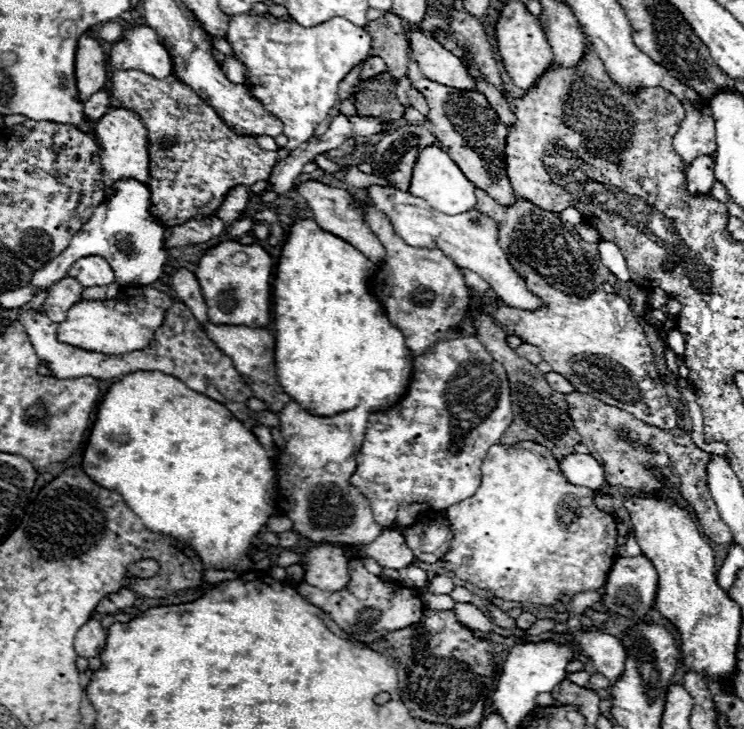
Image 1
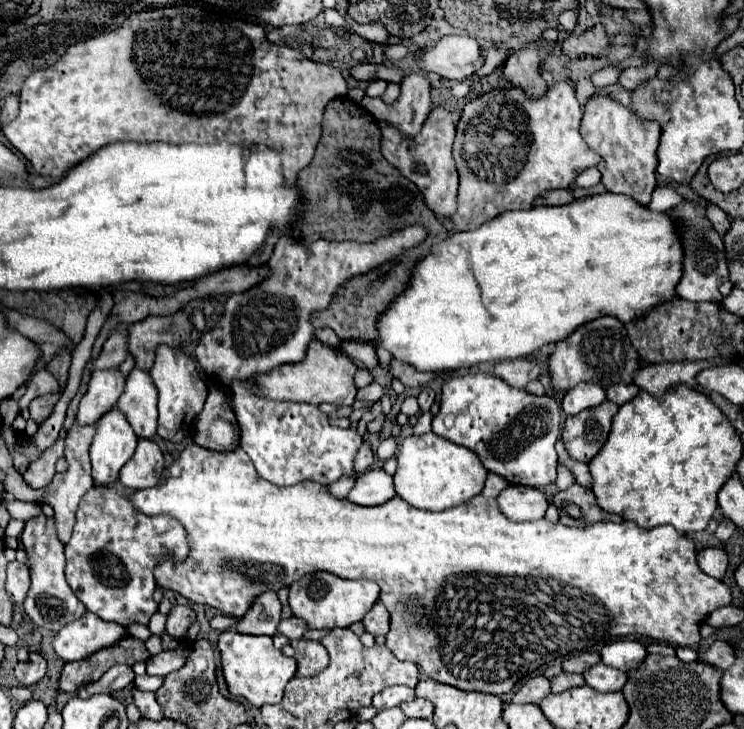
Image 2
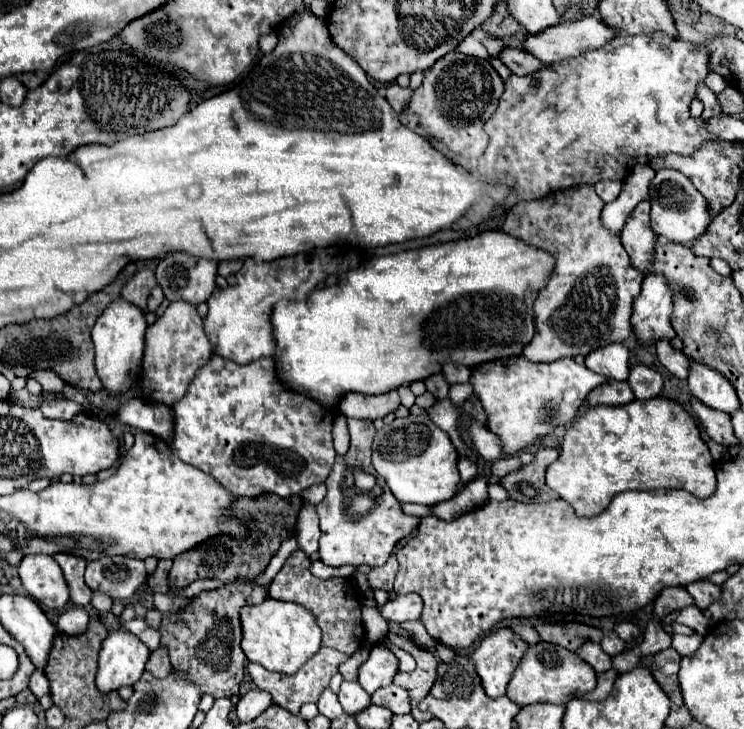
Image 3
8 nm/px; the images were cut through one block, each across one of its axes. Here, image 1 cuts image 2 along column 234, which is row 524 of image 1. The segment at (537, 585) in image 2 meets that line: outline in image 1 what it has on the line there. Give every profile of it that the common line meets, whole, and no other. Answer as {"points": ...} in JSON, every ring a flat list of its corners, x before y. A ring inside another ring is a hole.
{"points":[[526,442,526,448,522,446,502,446,502,444,494,444,488,452,486,458,482,462,482,482,480,488,476,490,476,494,460,504,456,504,454,508,450,508,446,512,450,530,452,530,452,540,450,540,450,550,444,554,444,568,448,572,452,572,454,576,458,576,464,582,474,584,476,588,482,590,490,590,494,596,502,598,502,600,518,600,518,602,532,602,532,604,542,604,542,606,554,606,560,604,560,596,566,594,570,600,574,598,574,594,578,592,586,592,586,590,600,590,606,584,608,572,616,560,616,520,604,512,600,512,594,506,592,500,592,490,586,490,586,486,574,486,570,482,566,482,560,474,558,468,558,460,550,454,550,450,546,450,540,444,534,442]]}

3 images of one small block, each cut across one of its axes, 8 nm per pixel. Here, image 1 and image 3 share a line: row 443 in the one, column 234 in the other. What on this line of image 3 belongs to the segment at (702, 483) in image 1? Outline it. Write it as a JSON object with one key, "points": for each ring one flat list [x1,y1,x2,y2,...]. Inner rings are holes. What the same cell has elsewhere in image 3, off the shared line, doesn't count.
{"points":[[232,582,216,590,204,590,198,596,194,596,180,612,176,614,164,614,162,624,160,624,160,634,162,634,162,644,170,652,170,662,176,670,186,672,196,684,200,684,200,690,204,694,212,694,214,698,230,698,238,694,238,686,244,678,244,668,246,668,246,656,240,648,242,642,242,626,240,626,240,608,246,604,260,604,268,598,264,586,260,584,240,584]]}

